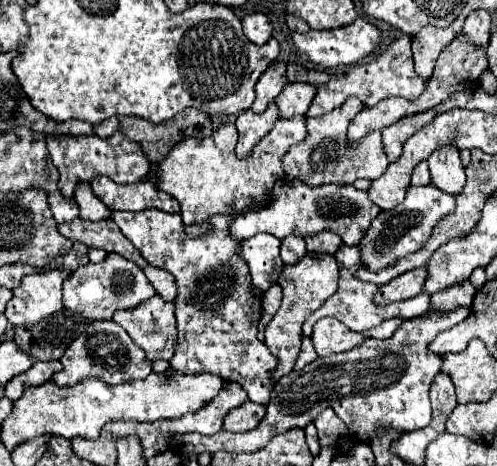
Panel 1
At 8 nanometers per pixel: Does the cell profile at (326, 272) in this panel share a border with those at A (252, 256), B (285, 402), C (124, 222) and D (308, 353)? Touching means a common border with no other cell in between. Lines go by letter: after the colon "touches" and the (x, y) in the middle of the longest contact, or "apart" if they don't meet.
A: touches (280, 273)
B: touches (283, 376)
C: touches (274, 356)
D: touches (298, 352)

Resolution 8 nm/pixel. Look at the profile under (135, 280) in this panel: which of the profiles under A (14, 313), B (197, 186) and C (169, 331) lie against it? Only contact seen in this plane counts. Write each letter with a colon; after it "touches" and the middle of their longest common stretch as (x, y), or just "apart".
A: touches (61, 289)
B: apart
C: touches (134, 307)

